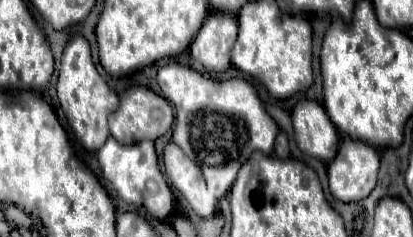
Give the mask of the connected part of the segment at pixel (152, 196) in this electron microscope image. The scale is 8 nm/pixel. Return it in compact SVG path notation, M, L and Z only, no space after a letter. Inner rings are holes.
M109 137L103 147L97 151L97 161L103 171L103 177L111 183L111 187L117 191L117 195L137 207L143 207L147 215L165 221L167 215L173 211L173 193L159 171L157 155L153 141L141 141L135 145L121 145L113 137Z

